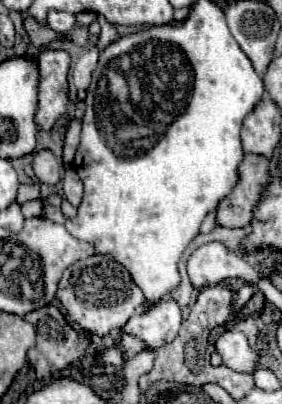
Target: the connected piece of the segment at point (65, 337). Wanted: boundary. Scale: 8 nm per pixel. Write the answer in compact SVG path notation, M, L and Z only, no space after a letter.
M52 304L28 312L24 316L24 320L28 320L30 324L36 326L36 346L28 350L28 360L40 380L50 380L50 378L58 376L62 368L74 364L80 358L80 354L86 352L90 346L90 342L84 336L76 334L76 330L66 322L62 312Z

